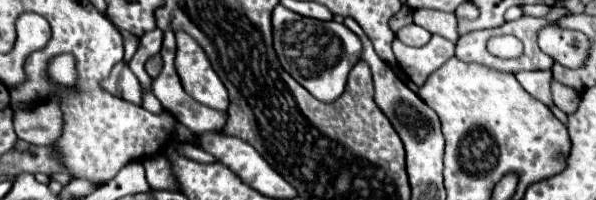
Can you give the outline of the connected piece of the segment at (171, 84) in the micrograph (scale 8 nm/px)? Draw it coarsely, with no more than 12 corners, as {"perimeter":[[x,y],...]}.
{"perimeter":[[175,33],[163,37],[153,79],[161,105],[195,133],[221,131],[227,115],[185,95],[175,69]]}

